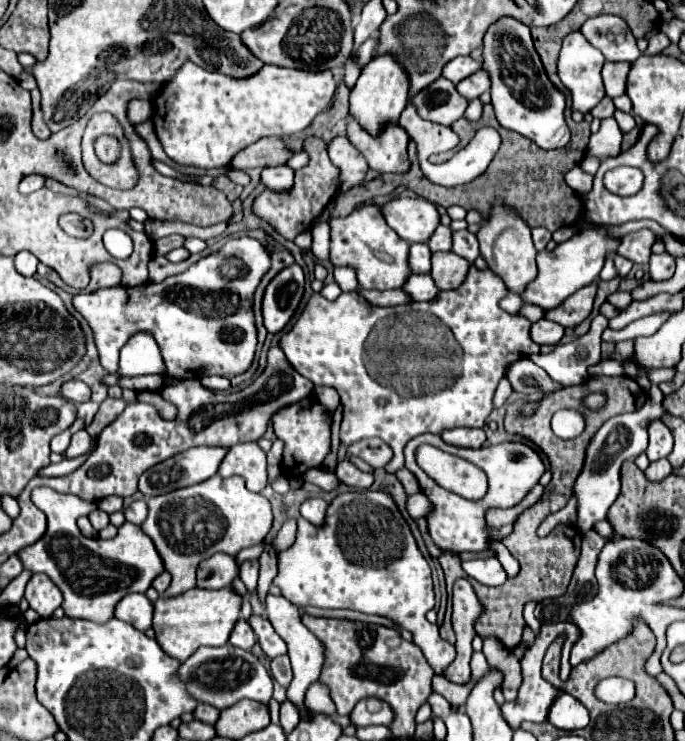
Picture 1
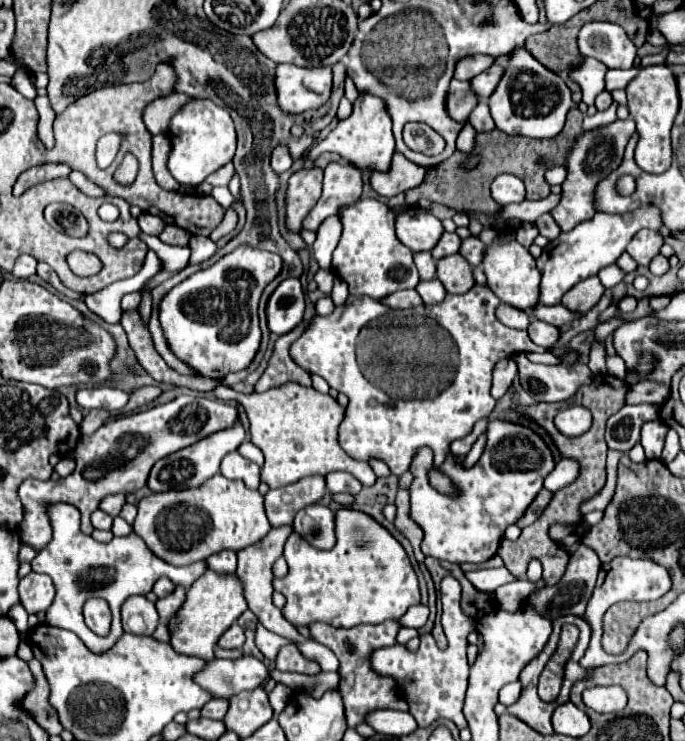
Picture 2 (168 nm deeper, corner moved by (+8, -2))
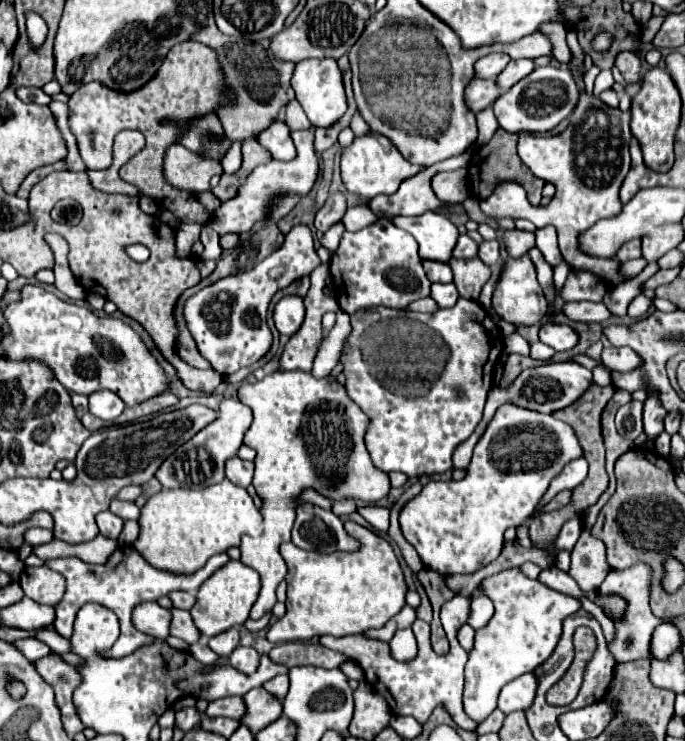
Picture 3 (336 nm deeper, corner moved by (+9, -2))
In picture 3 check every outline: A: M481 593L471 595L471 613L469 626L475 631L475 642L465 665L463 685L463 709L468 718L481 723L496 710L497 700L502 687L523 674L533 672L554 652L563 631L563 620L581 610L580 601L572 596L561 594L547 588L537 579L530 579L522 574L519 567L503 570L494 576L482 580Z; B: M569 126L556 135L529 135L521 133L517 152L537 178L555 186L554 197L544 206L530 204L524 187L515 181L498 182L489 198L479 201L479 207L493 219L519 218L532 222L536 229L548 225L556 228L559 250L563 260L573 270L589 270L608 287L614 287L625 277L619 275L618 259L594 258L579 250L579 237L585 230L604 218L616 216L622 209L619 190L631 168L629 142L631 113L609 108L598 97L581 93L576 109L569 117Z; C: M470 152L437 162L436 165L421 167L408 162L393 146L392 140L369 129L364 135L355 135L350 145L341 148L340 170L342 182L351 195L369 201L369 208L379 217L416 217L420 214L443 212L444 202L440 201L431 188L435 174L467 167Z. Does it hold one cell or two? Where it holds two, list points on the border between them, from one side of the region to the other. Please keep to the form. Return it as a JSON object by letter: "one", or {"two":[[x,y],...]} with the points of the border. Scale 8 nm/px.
{"A":{"two":[[481,592],[491,601],[494,610],[488,621],[474,630]]},"B":"one","C":{"two":[[423,168],[407,177],[393,193],[380,193],[368,200]]}}

